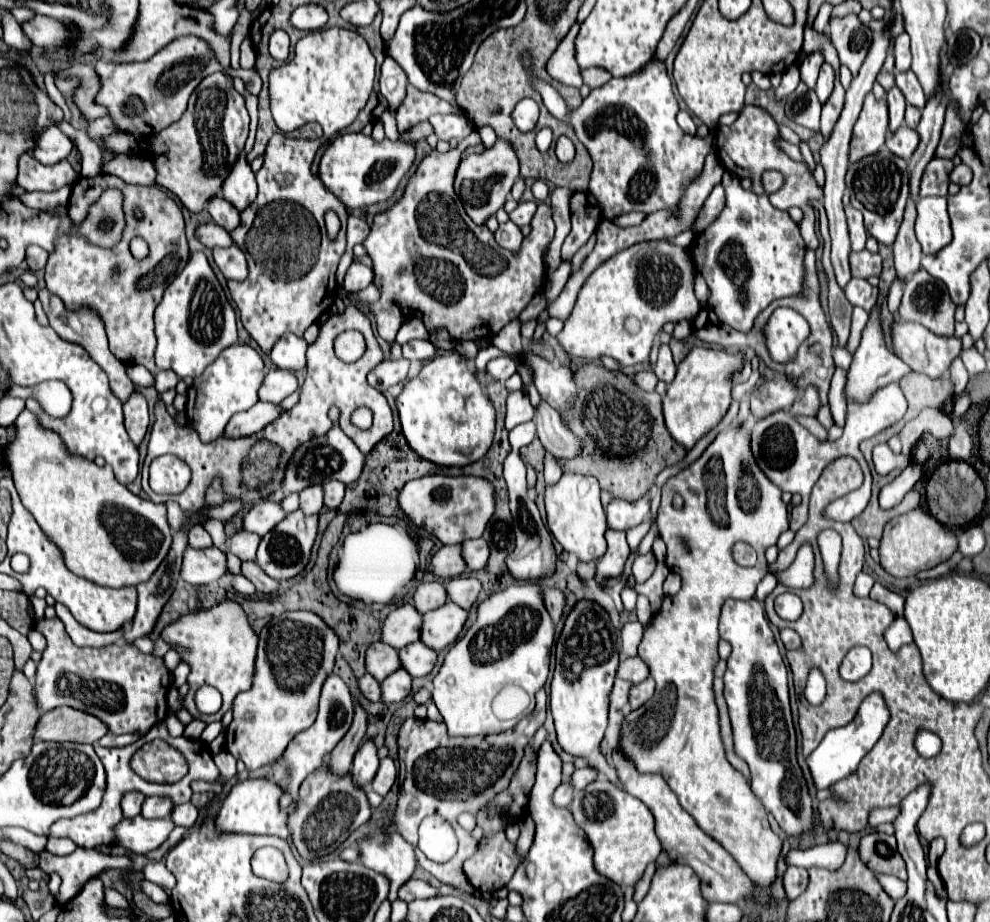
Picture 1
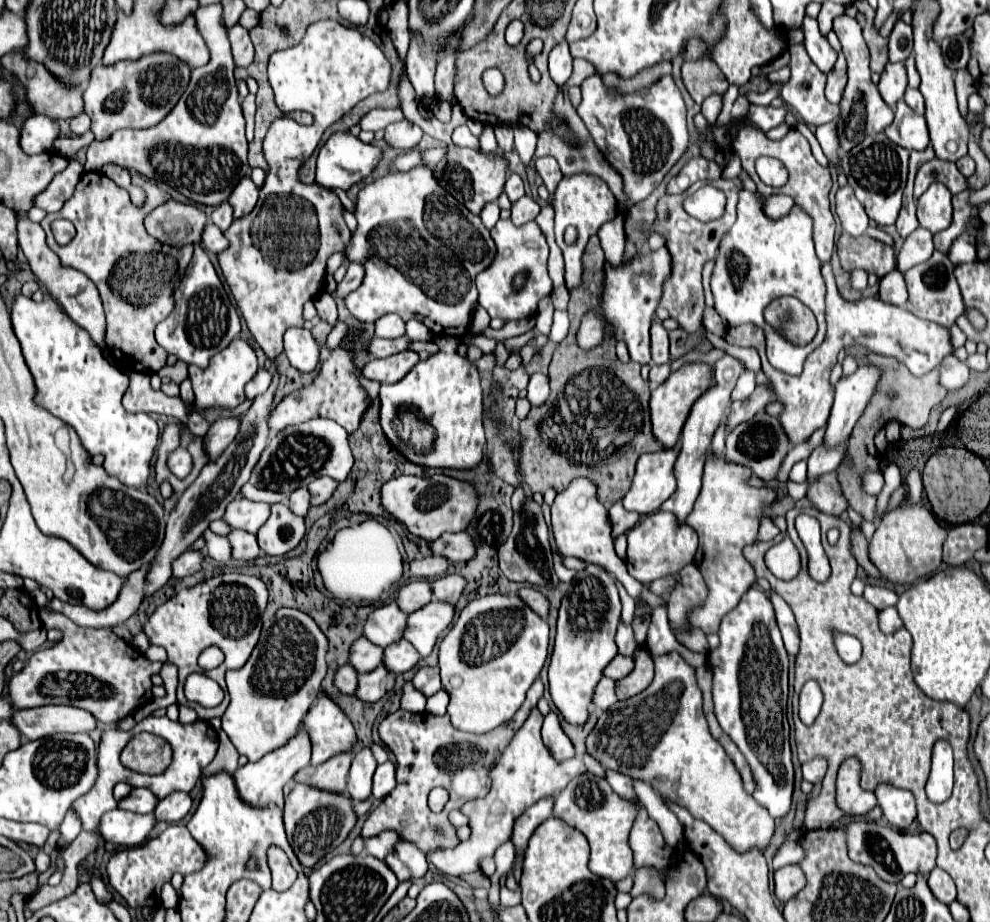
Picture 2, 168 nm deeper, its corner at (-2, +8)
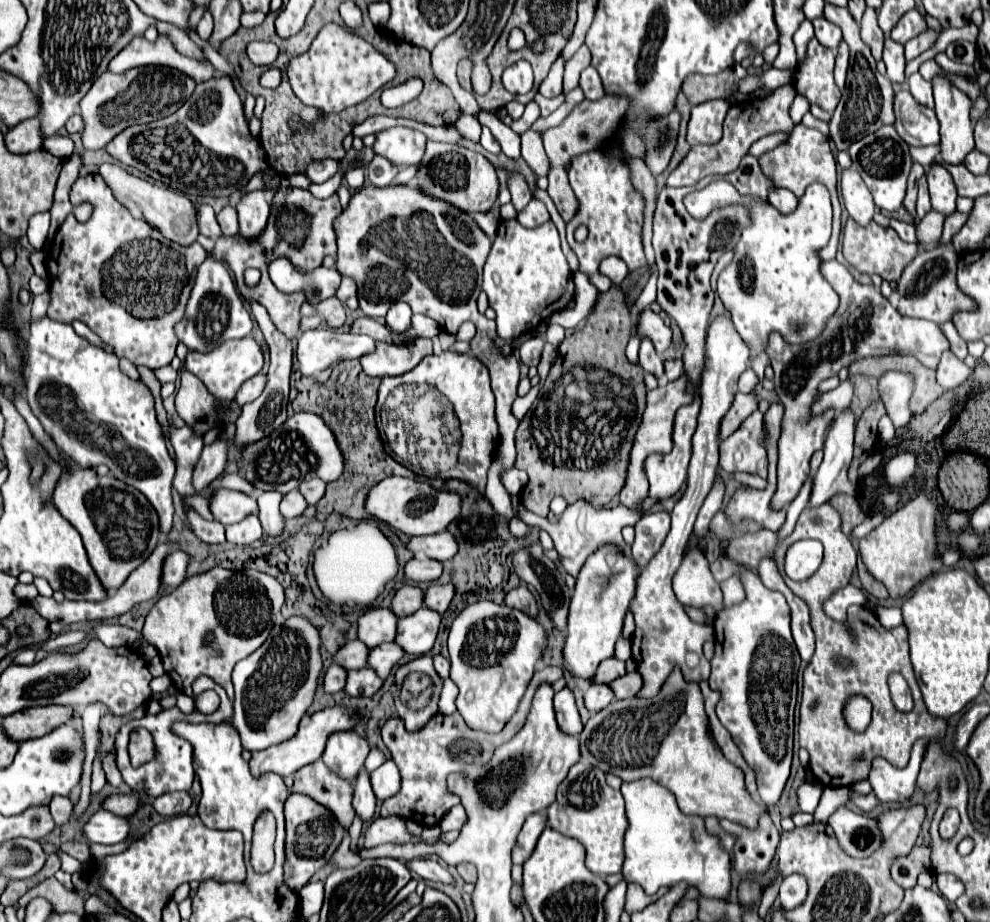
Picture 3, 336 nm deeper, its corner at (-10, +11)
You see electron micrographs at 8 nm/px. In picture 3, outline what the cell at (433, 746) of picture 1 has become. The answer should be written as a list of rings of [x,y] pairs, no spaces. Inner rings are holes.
[[[542,666],[542,668],[538,668],[534,678],[530,680],[522,700],[520,700],[520,706],[518,706],[516,714],[508,720],[508,724],[504,726],[504,730],[500,734],[486,734],[486,732],[470,730],[462,722],[462,716],[458,712],[450,714],[450,716],[436,714],[420,732],[408,732],[400,718],[388,720],[382,726],[382,740],[384,740],[386,748],[392,754],[392,760],[396,762],[396,766],[400,770],[402,788],[400,788],[398,794],[394,794],[394,796],[390,796],[390,798],[386,798],[382,802],[380,814],[382,816],[398,814],[402,818],[414,820],[414,812],[416,812],[424,826],[436,826],[442,820],[442,816],[452,806],[458,804],[458,798],[454,798],[454,794],[448,794],[446,776],[450,772],[464,770],[464,772],[468,772],[474,778],[482,778],[482,774],[486,774],[486,770],[482,766],[490,760],[490,756],[494,754],[494,748],[498,748],[506,740],[510,740],[522,728],[522,722],[526,720],[534,690],[538,688],[538,682],[550,682],[552,684],[562,674],[564,674],[564,670],[558,668],[558,666]]]

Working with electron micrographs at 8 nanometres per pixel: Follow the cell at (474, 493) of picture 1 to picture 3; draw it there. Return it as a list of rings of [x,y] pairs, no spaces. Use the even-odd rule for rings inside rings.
[[[384,478],[374,488],[370,488],[364,510],[388,526],[392,526],[398,532],[404,532],[406,536],[422,536],[422,534],[436,534],[440,530],[446,530],[446,526],[458,516],[460,510],[460,498],[454,492],[448,490],[434,490],[428,482],[418,482],[412,478]]]

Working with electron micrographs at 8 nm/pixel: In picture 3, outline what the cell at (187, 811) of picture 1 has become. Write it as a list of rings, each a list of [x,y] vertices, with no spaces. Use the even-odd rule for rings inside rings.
[[[168,792],[152,800],[152,806],[156,808],[156,812],[166,818],[184,814],[190,808],[190,804],[192,804],[192,798],[188,796],[188,792]]]

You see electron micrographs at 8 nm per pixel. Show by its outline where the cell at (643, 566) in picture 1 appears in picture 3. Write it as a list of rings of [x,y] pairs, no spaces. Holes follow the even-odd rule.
[[[668,512],[644,514],[634,528],[636,528],[636,538],[630,552],[636,558],[638,566],[644,568],[652,560],[652,556],[660,550],[670,530],[670,514]]]

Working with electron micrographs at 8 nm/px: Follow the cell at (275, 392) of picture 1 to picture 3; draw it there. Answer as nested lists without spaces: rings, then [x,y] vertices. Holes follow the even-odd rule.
[[[256,374],[254,378],[246,380],[246,382],[240,386],[240,390],[238,390],[236,398],[234,398],[236,404],[238,404],[238,406],[244,406],[244,404],[256,400],[256,398],[262,394],[264,386],[266,386],[266,376],[264,376],[264,374]]]

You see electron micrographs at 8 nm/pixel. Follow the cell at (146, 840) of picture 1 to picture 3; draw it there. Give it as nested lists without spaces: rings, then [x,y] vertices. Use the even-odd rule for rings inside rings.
[[[98,810],[82,826],[82,832],[90,844],[118,844],[128,838],[130,824],[126,818],[118,818],[108,810]]]

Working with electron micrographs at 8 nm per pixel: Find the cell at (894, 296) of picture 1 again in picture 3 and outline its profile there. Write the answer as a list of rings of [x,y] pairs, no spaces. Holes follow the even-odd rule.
[[[930,210],[922,220],[918,220],[918,242],[920,244],[934,244],[942,236],[942,224],[944,224],[944,214]]]

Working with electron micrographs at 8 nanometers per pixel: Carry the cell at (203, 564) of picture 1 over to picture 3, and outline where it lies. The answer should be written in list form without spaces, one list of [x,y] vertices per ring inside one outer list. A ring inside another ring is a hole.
[[[174,550],[164,558],[162,564],[162,586],[164,588],[176,588],[186,578],[186,566],[190,556],[182,550]]]

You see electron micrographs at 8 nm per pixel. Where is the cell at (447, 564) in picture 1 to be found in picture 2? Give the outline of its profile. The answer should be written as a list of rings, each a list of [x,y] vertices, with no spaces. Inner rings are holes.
[[[430,555],[430,557],[422,557],[422,559],[414,559],[410,563],[410,573],[416,577],[436,577],[436,575],[444,575],[448,569],[450,561],[442,555]]]

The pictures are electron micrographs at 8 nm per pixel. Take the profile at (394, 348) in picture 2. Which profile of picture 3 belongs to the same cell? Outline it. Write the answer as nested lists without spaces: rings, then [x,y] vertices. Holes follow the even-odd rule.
[[[308,330],[298,338],[298,364],[304,376],[316,376],[318,372],[348,360],[360,358],[362,354],[374,350],[374,338],[352,336],[340,330]]]

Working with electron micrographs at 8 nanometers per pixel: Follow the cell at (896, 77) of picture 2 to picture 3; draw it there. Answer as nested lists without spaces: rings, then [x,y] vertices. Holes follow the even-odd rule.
[[[890,36],[884,38],[884,62],[886,62],[886,70],[888,70],[888,78],[892,84],[904,84],[904,66],[906,66],[906,58],[904,58],[904,46],[894,42]]]

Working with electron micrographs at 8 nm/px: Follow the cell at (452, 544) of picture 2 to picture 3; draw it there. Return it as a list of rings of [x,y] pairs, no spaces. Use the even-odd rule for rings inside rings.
[[[438,532],[438,534],[428,534],[428,536],[414,536],[408,540],[406,548],[414,554],[424,554],[432,560],[446,562],[456,554],[456,542],[450,532]]]

